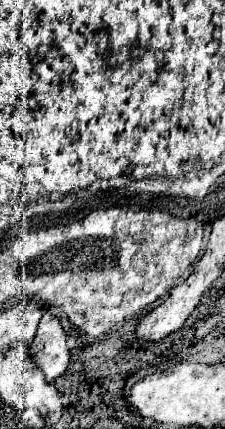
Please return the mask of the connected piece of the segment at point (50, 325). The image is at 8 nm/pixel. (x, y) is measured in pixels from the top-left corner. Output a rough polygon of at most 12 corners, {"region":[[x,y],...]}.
{"region":[[46,312],[30,346],[50,384],[66,372],[70,352],[60,320]]}

